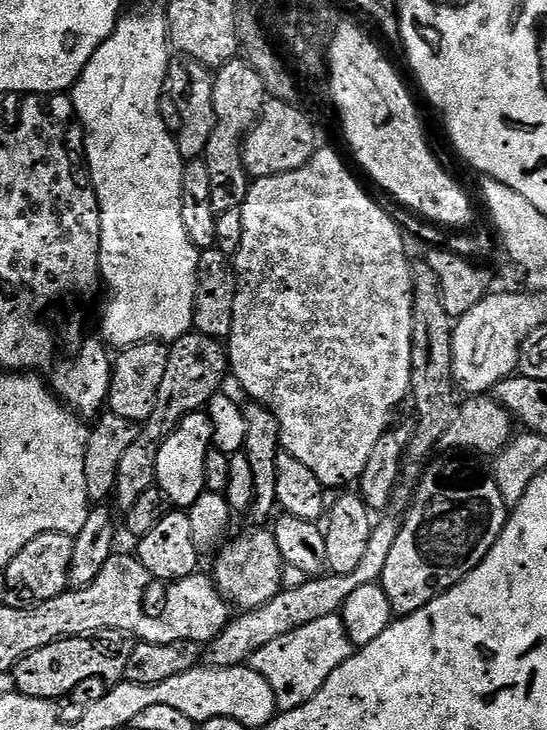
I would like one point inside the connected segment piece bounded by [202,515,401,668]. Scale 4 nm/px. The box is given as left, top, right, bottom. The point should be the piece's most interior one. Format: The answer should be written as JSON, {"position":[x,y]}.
{"position":[323,596]}

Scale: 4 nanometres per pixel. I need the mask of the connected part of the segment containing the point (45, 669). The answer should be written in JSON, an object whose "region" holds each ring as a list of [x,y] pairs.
{"region":[[[105,630],[91,636],[61,638],[23,656],[10,674],[16,683],[17,692],[30,698],[56,702],[59,696],[74,691],[87,680],[105,680],[108,686],[121,683],[130,662],[133,643],[133,637],[115,630]]]}

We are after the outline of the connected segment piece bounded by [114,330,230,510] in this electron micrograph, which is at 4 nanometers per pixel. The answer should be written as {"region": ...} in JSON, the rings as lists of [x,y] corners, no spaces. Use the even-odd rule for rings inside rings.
{"region":[[[198,331],[187,332],[182,338],[171,341],[168,349],[168,361],[166,362],[166,375],[162,377],[162,386],[158,390],[158,402],[154,402],[154,410],[150,418],[137,431],[136,440],[125,451],[122,462],[118,462],[118,474],[116,475],[116,487],[114,489],[115,507],[120,510],[127,510],[138,502],[141,494],[146,494],[156,483],[156,463],[158,462],[158,450],[162,450],[162,442],[170,438],[170,434],[180,424],[182,418],[186,418],[192,412],[199,412],[207,409],[212,397],[221,391],[224,384],[224,377],[229,375],[230,365],[228,362],[227,347],[221,341],[210,338]]]}

